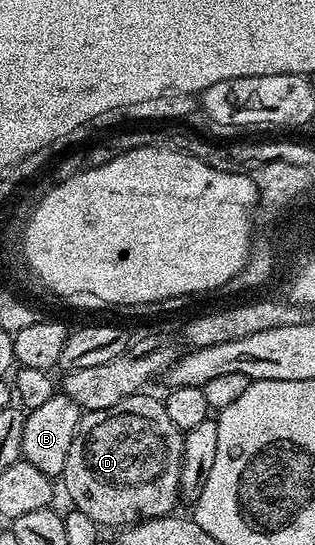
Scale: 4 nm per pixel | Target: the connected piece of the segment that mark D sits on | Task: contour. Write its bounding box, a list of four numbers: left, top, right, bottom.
[63,394,183,529]

